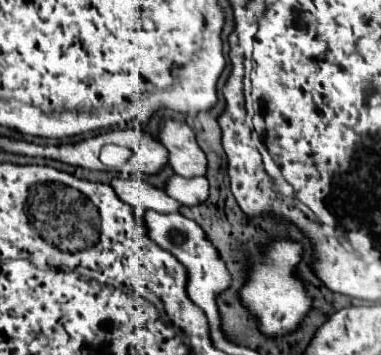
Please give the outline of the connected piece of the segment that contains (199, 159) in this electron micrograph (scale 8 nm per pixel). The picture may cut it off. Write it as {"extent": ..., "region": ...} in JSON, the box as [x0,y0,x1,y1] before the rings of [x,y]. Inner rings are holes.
{"extent":[159,119,207,177],"region":[[[163,119],[159,125],[159,143],[169,151],[169,165],[177,175],[199,177],[207,171],[207,157],[195,141],[193,129],[175,119]]]}

